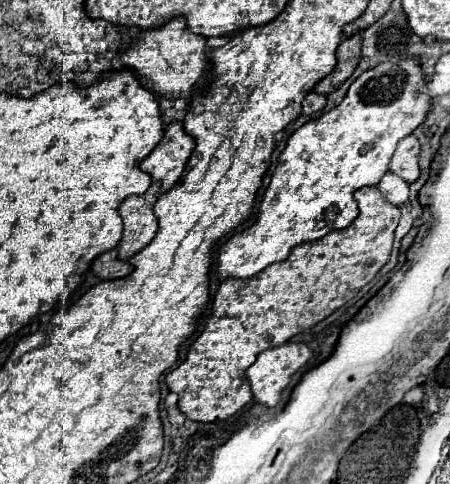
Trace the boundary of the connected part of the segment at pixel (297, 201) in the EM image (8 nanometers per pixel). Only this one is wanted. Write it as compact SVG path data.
M403 58L399 62L381 62L375 68L363 72L351 86L347 96L331 112L303 124L287 142L281 152L273 180L261 200L257 220L235 234L219 252L219 278L247 280L273 262L281 262L289 256L291 248L301 242L323 238L331 230L349 226L357 214L357 202L353 194L363 186L377 186L383 174L389 170L391 156L405 136L409 136L419 124L423 124L431 110L431 96L427 90L425 74L421 72L419 58Z

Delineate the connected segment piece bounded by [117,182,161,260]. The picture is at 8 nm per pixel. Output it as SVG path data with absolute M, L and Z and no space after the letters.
M151 182L149 190L139 196L129 196L119 206L119 216L123 218L125 230L123 238L117 246L119 260L129 260L137 254L149 240L153 240L157 232L157 218L153 214L153 206L161 194L161 184Z

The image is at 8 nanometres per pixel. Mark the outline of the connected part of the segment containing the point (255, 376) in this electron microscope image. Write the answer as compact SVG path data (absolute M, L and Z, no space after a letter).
M287 342L283 346L261 352L245 372L255 400L265 406L275 406L281 398L281 392L289 384L291 376L303 364L307 364L309 358L311 358L309 346L295 342Z

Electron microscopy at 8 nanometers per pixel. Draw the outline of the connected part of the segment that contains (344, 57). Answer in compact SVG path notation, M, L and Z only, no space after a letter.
M353 34L351 38L345 38L337 48L337 64L331 74L327 74L323 80L317 82L313 88L319 94L331 94L337 90L357 68L357 62L361 58L361 34Z

